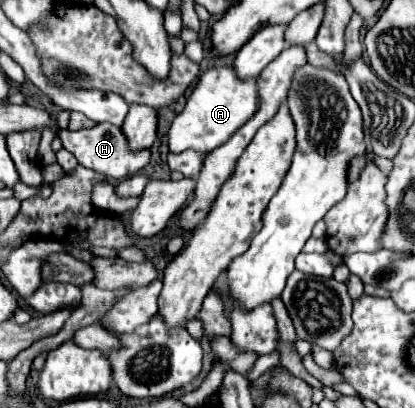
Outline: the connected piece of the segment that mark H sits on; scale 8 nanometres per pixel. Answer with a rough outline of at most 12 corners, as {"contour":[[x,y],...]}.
{"contour":[[119,126],[61,130],[63,148],[107,180],[135,176],[151,152],[129,152]]}

